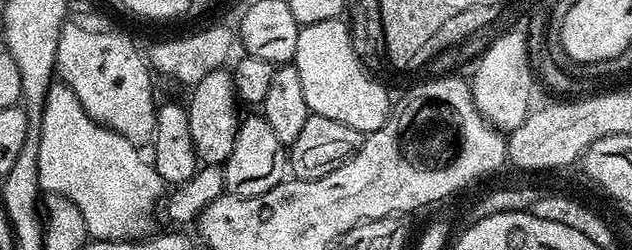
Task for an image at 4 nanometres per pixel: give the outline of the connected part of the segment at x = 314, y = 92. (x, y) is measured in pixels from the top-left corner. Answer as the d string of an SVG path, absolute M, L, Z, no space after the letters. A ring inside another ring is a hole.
M341 17L320 20L298 31L296 52L292 63L300 72L300 88L308 100L311 114L328 116L339 124L348 124L365 136L382 127L392 113L392 102L375 75L360 64L352 48L349 25Z

